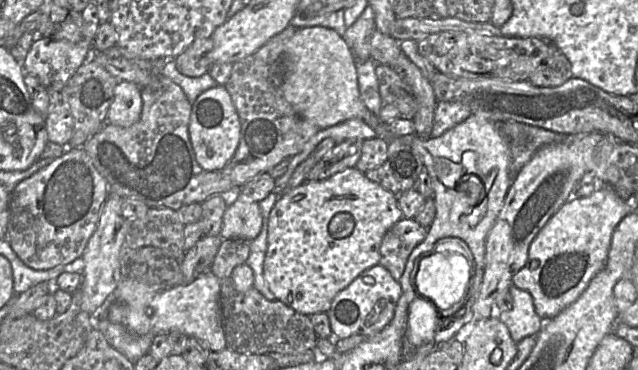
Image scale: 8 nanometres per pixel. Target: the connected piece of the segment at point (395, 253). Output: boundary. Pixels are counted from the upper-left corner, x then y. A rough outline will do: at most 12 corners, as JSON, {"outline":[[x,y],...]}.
{"outline":[[402,218],[383,237],[379,265],[399,282],[427,228]]}

